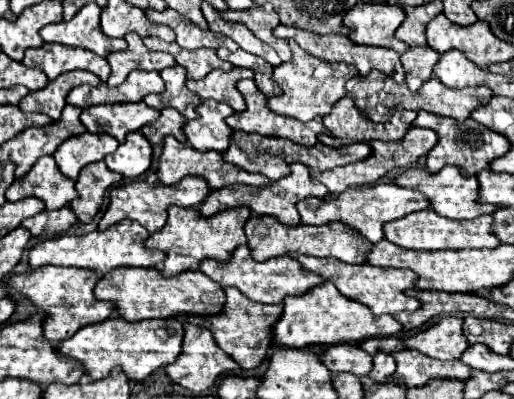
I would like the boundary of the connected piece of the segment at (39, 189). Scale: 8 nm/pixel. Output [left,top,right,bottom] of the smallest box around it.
[16,157,78,209]

